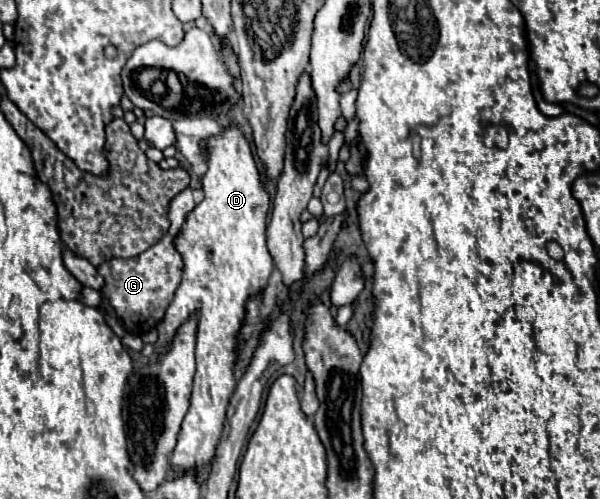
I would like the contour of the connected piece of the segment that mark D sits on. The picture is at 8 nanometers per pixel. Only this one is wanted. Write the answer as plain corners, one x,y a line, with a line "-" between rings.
229,126
219,136
213,136
209,146
209,170
203,176
205,200
187,216
187,224
175,238
177,250
183,256
183,282
177,288
175,300
167,308
163,322
157,326
157,352
163,352
177,326
189,318
189,312
201,312
191,406
183,420
179,442
171,454
171,472
175,476
193,466
209,470
209,462
221,438
229,396
237,384
235,340
239,326
243,324
245,300
267,286
273,270
273,260
265,244
269,196
263,190
249,142
239,128

